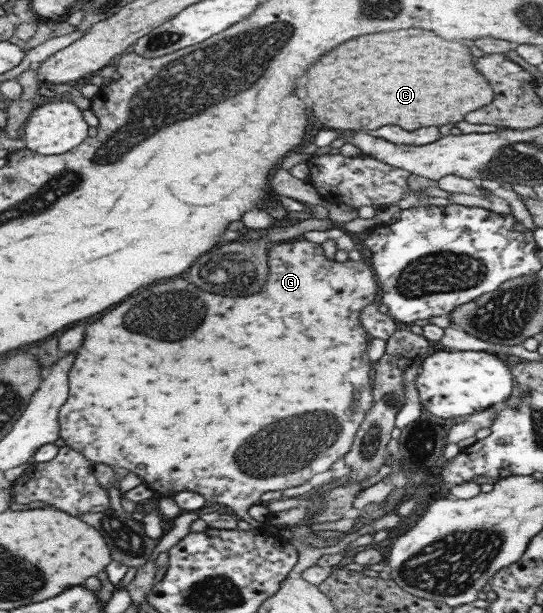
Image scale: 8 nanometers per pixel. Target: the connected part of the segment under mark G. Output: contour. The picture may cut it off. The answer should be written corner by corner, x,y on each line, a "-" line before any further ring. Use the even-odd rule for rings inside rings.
306,239
282,241
268,248
266,252
268,279
262,293
256,293
244,299
214,297
212,293
204,293
196,289
194,285
184,283
182,279
172,279
166,283
148,285
148,289
138,289
136,295
130,295
118,307
102,315
96,323
88,325
84,331
82,345
78,347
72,367
68,371
68,399
60,406
57,413
58,435
60,439
63,439
65,447
82,454
82,457
93,465
104,463
104,465
120,467
126,471
130,471
132,467
132,473
144,481
144,485
150,489
151,493
156,493
160,497
170,497
178,491
194,491
201,495
207,504
221,503
228,506
246,521
248,507
258,503
260,495
268,491
296,487
303,481
308,481
312,475
328,471
336,459
342,458
350,450
356,430
365,413
372,406
371,362
366,357
368,335
358,323
360,321
358,317
366,304
377,301
378,287
375,275
366,261
353,257
338,263
334,259
326,259
322,252
320,245

